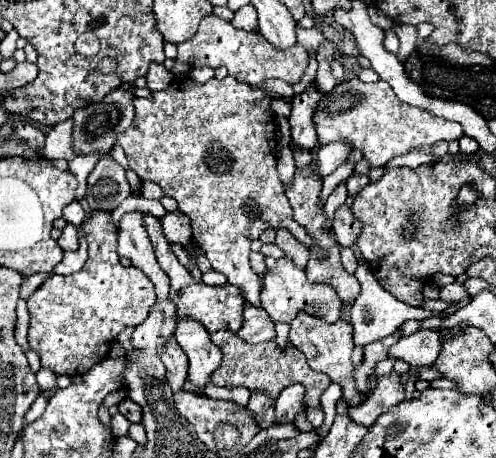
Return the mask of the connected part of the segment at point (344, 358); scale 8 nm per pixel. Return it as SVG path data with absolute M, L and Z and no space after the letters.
M299 312L299 316L291 322L291 332L289 332L289 342L293 342L305 356L307 362L313 370L323 372L331 378L331 382L337 382L343 388L343 400L349 402L349 406L361 404L361 394L355 388L353 380L353 364L351 364L351 352L353 352L353 332L351 324L339 318L337 322L329 324L321 318L315 318L311 314Z

